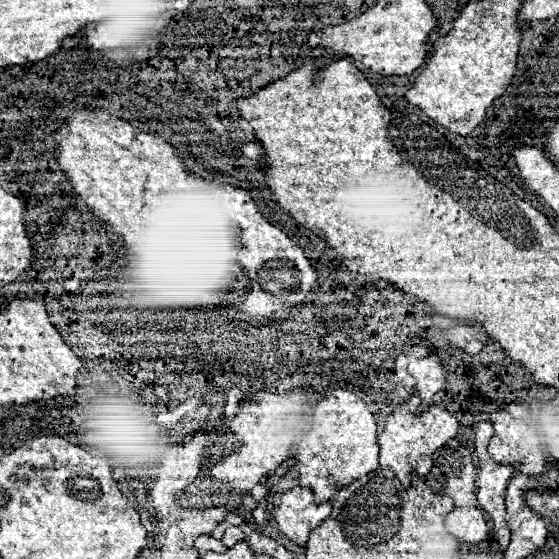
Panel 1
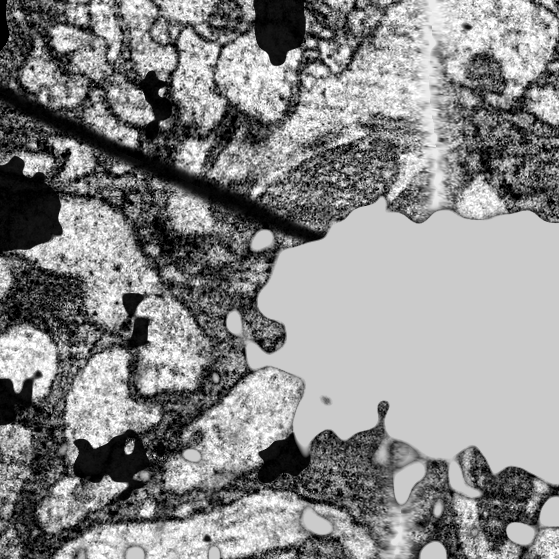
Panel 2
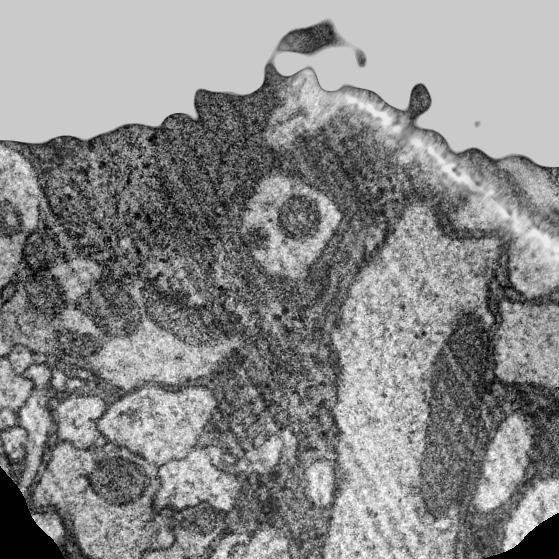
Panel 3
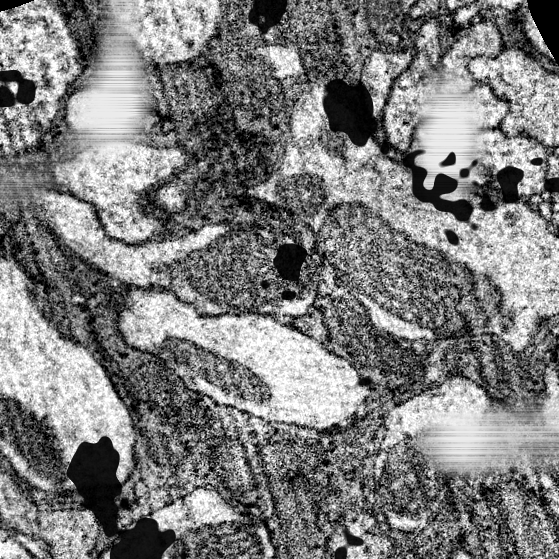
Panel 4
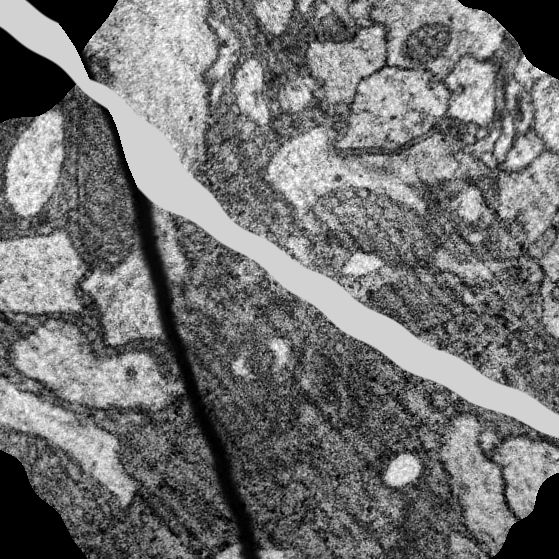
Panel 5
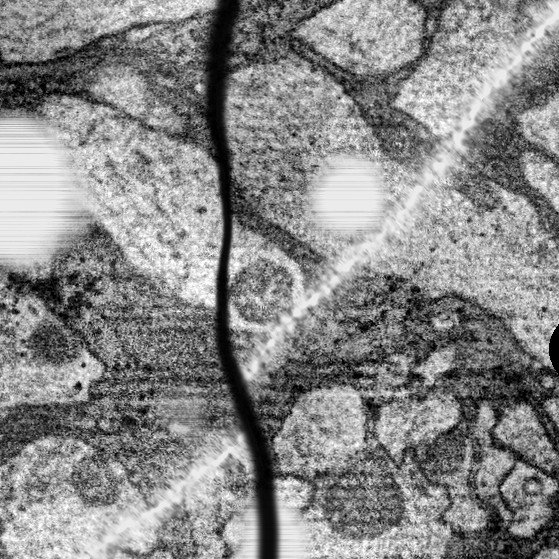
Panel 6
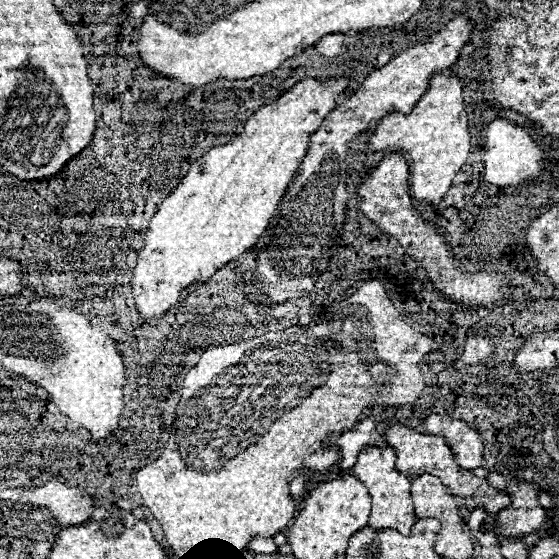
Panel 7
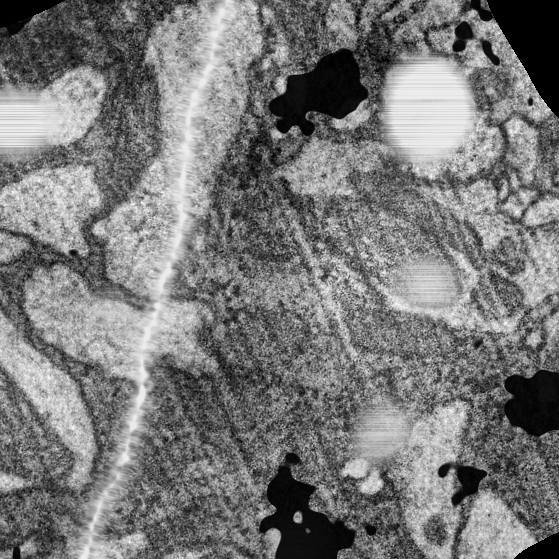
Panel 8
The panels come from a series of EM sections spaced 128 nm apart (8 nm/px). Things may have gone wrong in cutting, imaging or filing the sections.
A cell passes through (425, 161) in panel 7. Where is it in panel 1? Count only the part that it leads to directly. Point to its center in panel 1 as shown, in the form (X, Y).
(475, 64)

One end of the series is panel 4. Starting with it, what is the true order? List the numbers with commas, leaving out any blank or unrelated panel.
4, 7, 2, 8, 5, 3, 1, 6

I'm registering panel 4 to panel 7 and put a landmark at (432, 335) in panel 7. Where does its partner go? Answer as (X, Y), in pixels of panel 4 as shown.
(289, 117)

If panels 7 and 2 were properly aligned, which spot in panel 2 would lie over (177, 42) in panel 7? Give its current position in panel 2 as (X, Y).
(348, 530)

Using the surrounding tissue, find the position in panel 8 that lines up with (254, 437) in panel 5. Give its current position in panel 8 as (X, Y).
(241, 407)

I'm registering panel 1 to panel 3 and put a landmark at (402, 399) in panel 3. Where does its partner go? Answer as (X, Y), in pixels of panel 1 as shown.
(437, 234)

